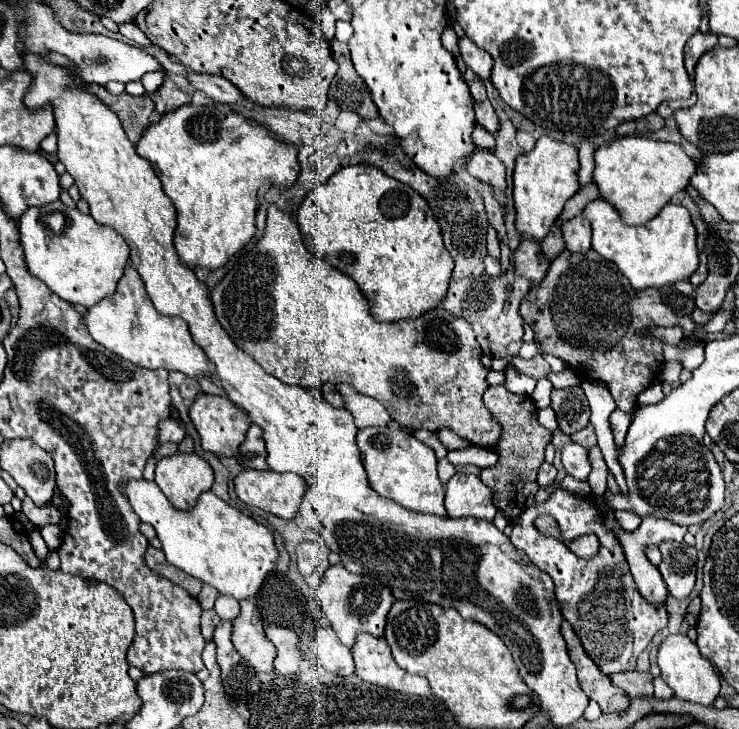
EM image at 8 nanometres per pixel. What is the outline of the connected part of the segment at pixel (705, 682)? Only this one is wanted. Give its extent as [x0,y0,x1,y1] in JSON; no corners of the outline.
[658,634,720,706]

